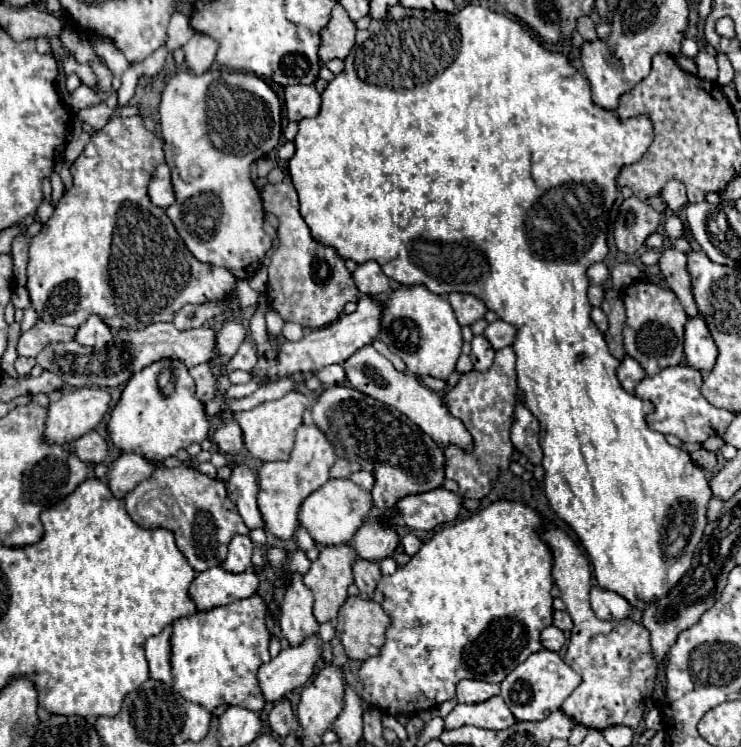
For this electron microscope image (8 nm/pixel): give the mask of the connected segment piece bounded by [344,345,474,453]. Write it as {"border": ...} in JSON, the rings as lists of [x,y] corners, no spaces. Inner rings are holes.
{"border":[[[366,345],[364,349],[358,349],[346,363],[344,363],[344,371],[346,371],[346,379],[350,381],[350,385],[386,405],[392,405],[396,409],[400,409],[404,415],[408,415],[426,435],[430,435],[438,445],[448,447],[448,445],[456,445],[460,447],[464,453],[472,453],[474,451],[474,439],[470,435],[470,431],[464,427],[464,423],[454,417],[448,407],[444,405],[442,397],[438,393],[434,393],[432,389],[428,389],[422,381],[418,381],[416,375],[408,375],[408,373],[400,373],[394,369],[394,365],[380,355],[372,345]]]}

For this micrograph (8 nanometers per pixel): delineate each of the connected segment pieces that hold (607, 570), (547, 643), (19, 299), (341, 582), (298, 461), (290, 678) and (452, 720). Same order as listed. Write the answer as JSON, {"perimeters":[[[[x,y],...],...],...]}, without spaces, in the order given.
{"perimeters":[[[[466,5],[462,7],[462,11],[456,13],[442,13],[442,11],[420,11],[420,9],[406,9],[406,7],[392,7],[388,11],[388,15],[380,21],[372,21],[368,29],[364,31],[358,31],[356,33],[356,45],[352,47],[350,55],[346,57],[346,67],[342,73],[338,73],[326,87],[326,91],[322,93],[322,109],[320,113],[314,117],[314,119],[302,119],[300,121],[300,129],[298,129],[298,135],[294,139],[294,145],[296,145],[296,153],[294,157],[288,161],[288,173],[290,173],[290,179],[298,191],[298,197],[300,197],[300,213],[304,217],[304,221],[308,223],[310,231],[312,231],[312,237],[322,243],[322,245],[328,245],[328,247],[334,247],[338,257],[340,259],[352,259],[356,261],[358,265],[360,263],[366,263],[366,261],[376,261],[382,271],[394,279],[396,283],[402,283],[402,285],[424,285],[428,287],[432,293],[452,293],[452,291],[464,291],[464,293],[476,293],[480,299],[484,299],[484,303],[488,305],[490,311],[496,311],[500,319],[512,323],[518,327],[518,335],[516,335],[516,341],[514,341],[514,351],[516,351],[516,371],[518,371],[518,389],[524,393],[524,403],[528,405],[528,409],[532,411],[532,415],[538,419],[540,423],[540,447],[544,451],[544,469],[546,469],[546,477],[544,477],[544,491],[546,491],[546,497],[552,505],[552,509],[556,511],[556,515],[560,519],[564,519],[572,531],[578,535],[582,547],[586,549],[586,553],[590,555],[590,561],[592,561],[592,567],[594,567],[594,575],[596,575],[596,581],[602,589],[608,589],[608,591],[614,591],[618,595],[622,595],[632,607],[640,607],[640,605],[646,605],[650,601],[656,601],[664,595],[668,595],[676,583],[684,577],[684,573],[690,569],[690,563],[692,563],[692,557],[694,557],[694,551],[696,551],[696,545],[700,543],[702,539],[702,531],[706,527],[706,505],[712,497],[710,489],[708,489],[708,479],[704,475],[704,469],[694,465],[694,461],[690,459],[690,455],[680,449],[680,447],[672,447],[662,433],[658,431],[652,431],[648,429],[646,425],[646,415],[652,411],[652,405],[648,405],[648,401],[644,403],[642,399],[638,399],[636,395],[632,393],[626,393],[616,377],[616,369],[620,365],[620,361],[616,361],[616,357],[612,357],[612,353],[608,351],[608,345],[602,337],[602,333],[592,325],[592,319],[590,319],[590,303],[588,303],[588,297],[586,297],[586,291],[588,291],[588,277],[586,277],[586,269],[596,263],[596,261],[602,261],[608,253],[608,243],[606,243],[606,231],[608,231],[608,223],[610,223],[610,209],[616,201],[616,177],[620,173],[620,169],[628,163],[634,163],[638,161],[648,145],[652,143],[652,137],[654,137],[654,131],[652,131],[652,123],[648,121],[648,117],[634,117],[634,119],[628,119],[628,121],[620,121],[616,117],[616,113],[608,111],[608,109],[600,109],[592,103],[592,95],[590,95],[590,89],[588,89],[588,79],[576,69],[570,65],[570,61],[562,55],[562,53],[552,53],[548,49],[544,49],[538,41],[534,41],[518,21],[512,21],[500,13],[494,13],[486,7],[480,7],[480,5]]],[[[550,625],[550,627],[546,627],[542,631],[542,645],[544,645],[544,649],[560,651],[564,647],[564,643],[566,643],[566,637],[564,637],[564,633],[558,627]]],[[[17,287],[12,294],[12,304],[17,309],[26,309],[30,307],[30,298],[25,287]]],[[[340,545],[340,547],[324,547],[320,551],[320,557],[316,561],[312,561],[310,571],[304,575],[304,585],[312,591],[314,595],[314,617],[318,623],[326,623],[326,621],[334,621],[338,615],[338,609],[344,605],[348,593],[348,585],[354,581],[352,579],[352,561],[356,559],[356,553],[348,547],[348,545]]],[[[302,425],[296,431],[296,443],[288,461],[272,461],[264,463],[258,471],[260,491],[258,491],[258,509],[262,513],[264,529],[274,537],[286,541],[298,529],[298,509],[302,501],[322,487],[330,479],[330,467],[334,465],[336,455],[324,433],[316,429],[316,425]]],[[[308,637],[298,647],[280,651],[270,663],[258,669],[258,687],[266,703],[278,703],[296,687],[302,687],[314,673],[314,665],[320,657],[318,637]]],[[[496,695],[496,697],[492,697],[484,703],[476,703],[476,705],[458,703],[448,713],[444,723],[446,723],[446,729],[474,725],[474,727],[482,727],[482,729],[502,731],[502,729],[512,727],[516,723],[516,719],[510,713],[508,705],[504,705],[504,699],[500,695]]]]}

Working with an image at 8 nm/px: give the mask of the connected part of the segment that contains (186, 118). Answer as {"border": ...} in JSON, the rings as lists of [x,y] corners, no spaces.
{"border":[[[180,71],[166,83],[162,93],[160,129],[164,143],[170,145],[180,181],[196,187],[186,197],[176,195],[166,215],[198,261],[226,267],[238,279],[250,279],[272,247],[264,231],[262,197],[252,183],[250,165],[278,145],[278,95],[262,77],[252,73],[206,71],[198,77],[190,71]]]}

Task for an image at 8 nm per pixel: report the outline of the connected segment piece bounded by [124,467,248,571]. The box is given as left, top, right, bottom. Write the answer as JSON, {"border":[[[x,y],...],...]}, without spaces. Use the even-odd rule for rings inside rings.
{"border":[[[158,467],[152,477],[142,481],[124,499],[130,519],[144,529],[168,529],[176,537],[176,545],[196,571],[222,565],[228,543],[234,535],[248,535],[248,527],[238,513],[224,507],[224,481],[202,475],[194,467]]]}

